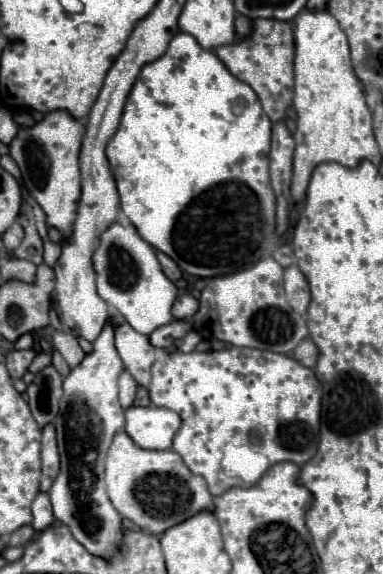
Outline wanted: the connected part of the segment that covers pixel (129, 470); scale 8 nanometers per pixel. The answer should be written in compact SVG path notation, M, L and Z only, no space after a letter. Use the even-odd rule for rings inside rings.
M124 431L114 435L114 441L106 455L104 479L108 497L116 511L138 525L142 531L148 531L152 535L162 535L172 525L186 521L202 509L212 511L214 507L206 481L194 475L186 465L182 467L182 457L176 451L142 449Z

